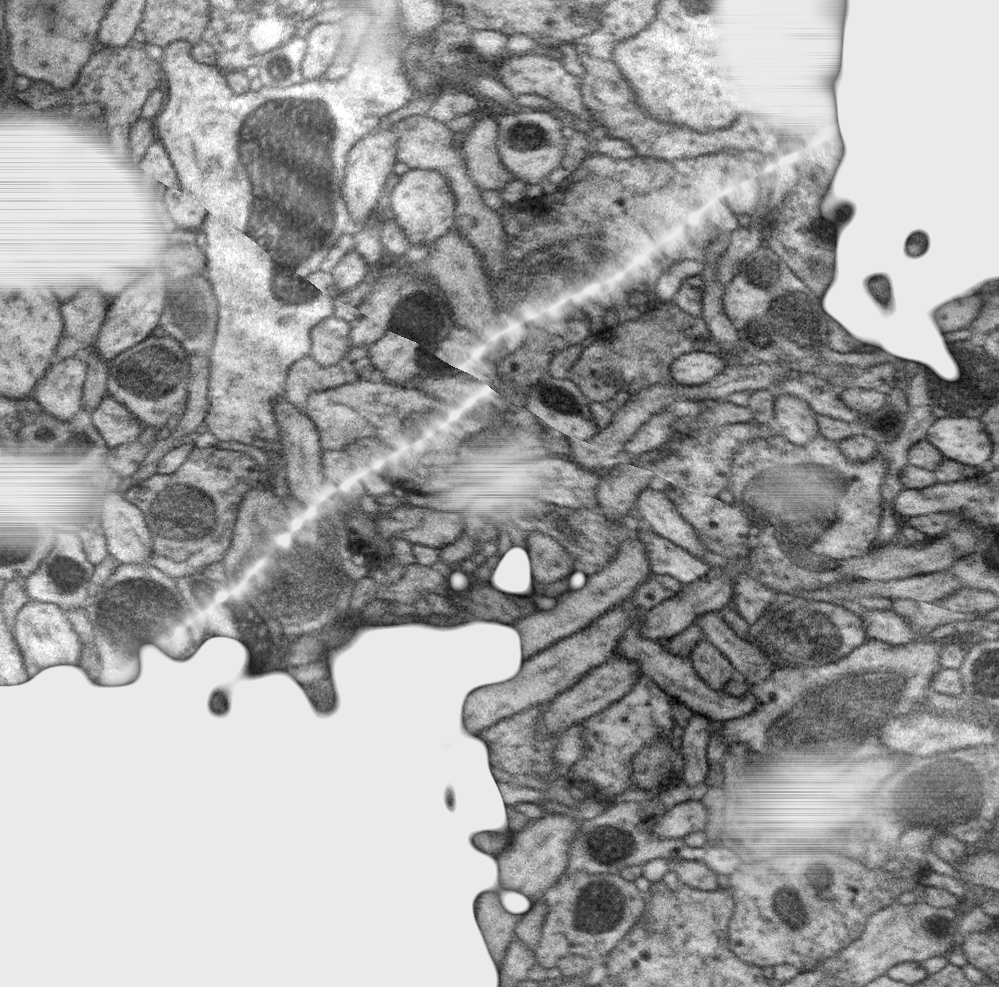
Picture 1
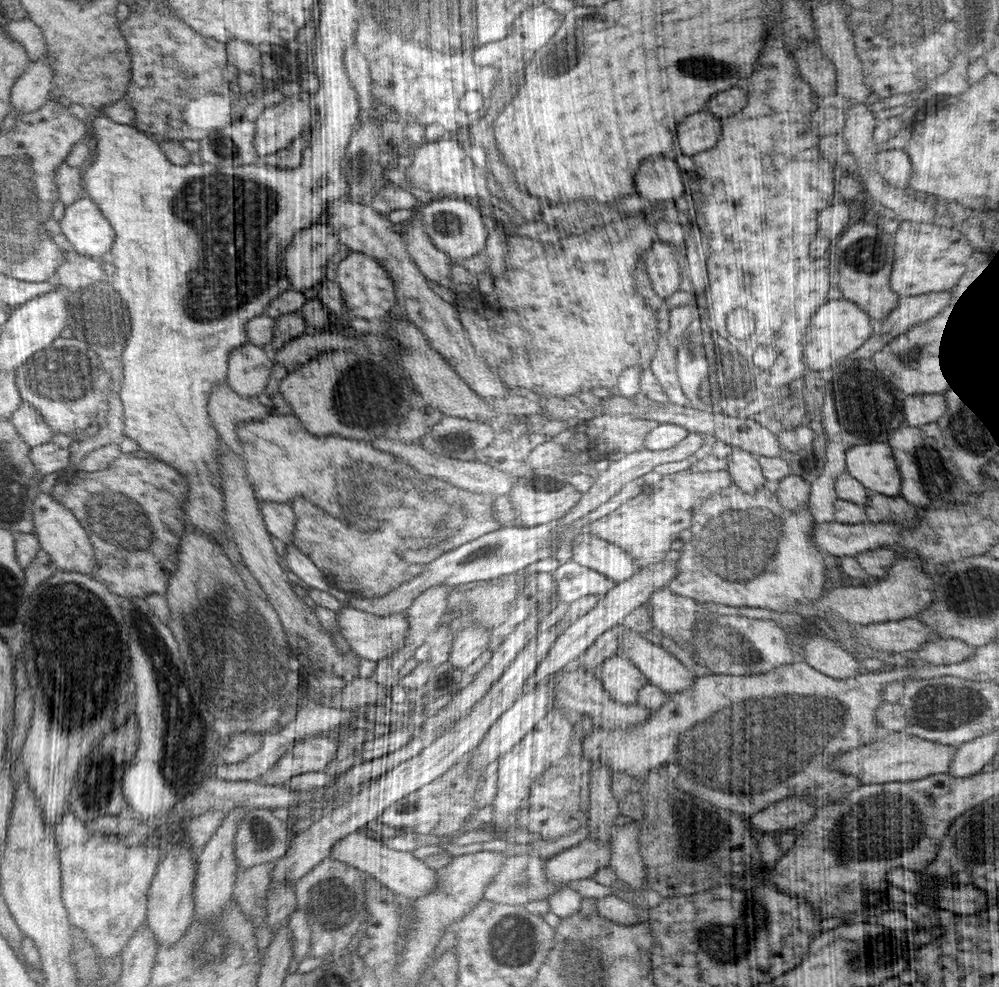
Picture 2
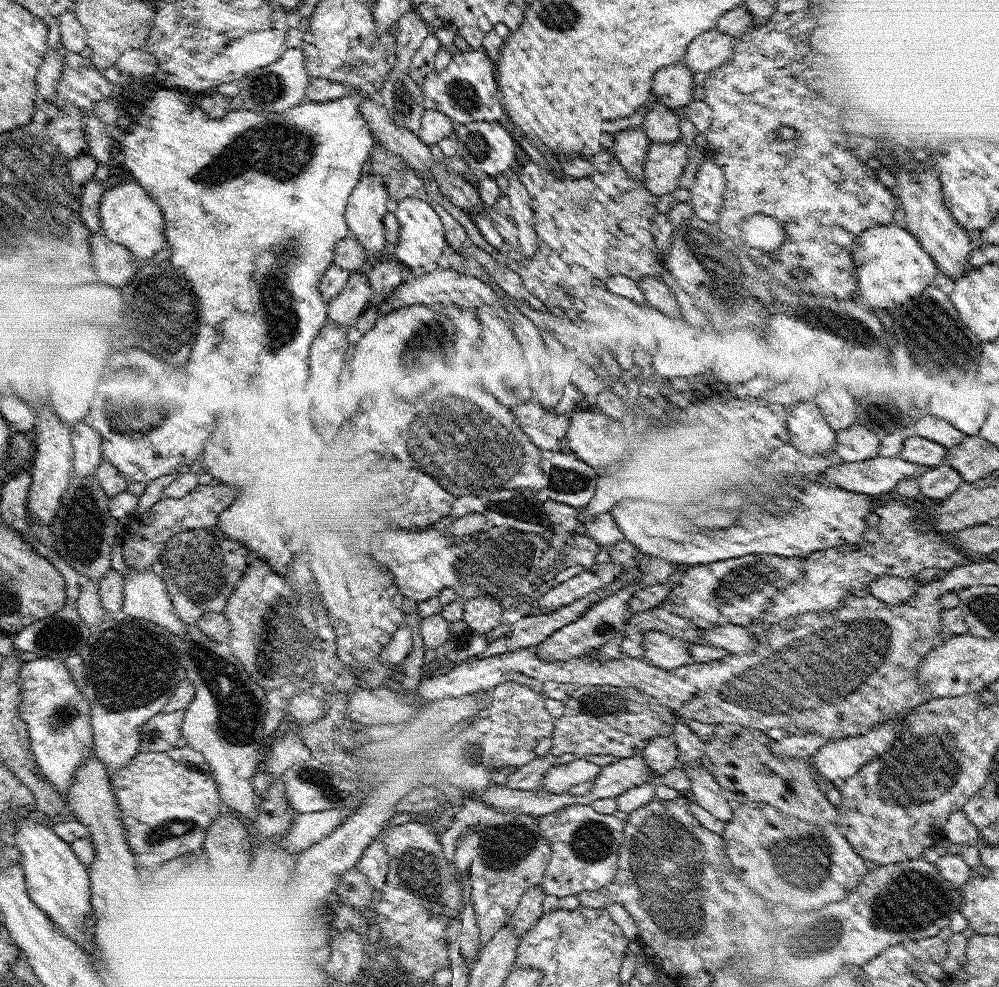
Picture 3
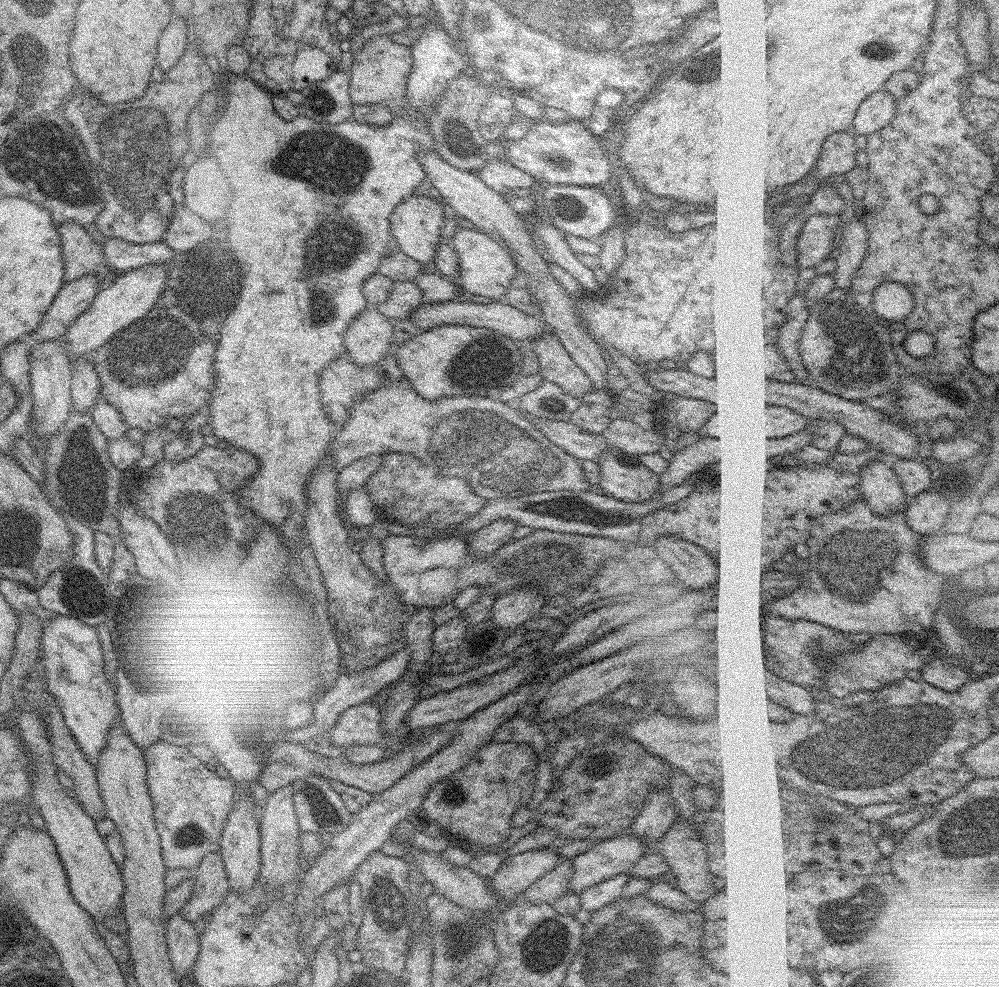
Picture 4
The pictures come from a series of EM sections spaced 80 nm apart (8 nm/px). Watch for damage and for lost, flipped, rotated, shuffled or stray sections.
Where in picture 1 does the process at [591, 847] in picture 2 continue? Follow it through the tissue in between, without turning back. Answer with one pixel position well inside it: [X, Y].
[690, 817]

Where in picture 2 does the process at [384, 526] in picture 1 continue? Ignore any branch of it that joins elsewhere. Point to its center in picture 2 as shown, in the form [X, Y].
[376, 639]

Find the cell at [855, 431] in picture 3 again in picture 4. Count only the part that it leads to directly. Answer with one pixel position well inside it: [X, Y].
[927, 514]

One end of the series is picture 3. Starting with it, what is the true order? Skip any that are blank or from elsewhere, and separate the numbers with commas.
3, 4, 2, 1

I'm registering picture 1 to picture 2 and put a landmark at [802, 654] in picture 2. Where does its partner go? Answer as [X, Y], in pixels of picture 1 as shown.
[873, 630]

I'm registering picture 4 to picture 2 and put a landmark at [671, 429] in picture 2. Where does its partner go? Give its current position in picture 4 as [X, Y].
[787, 415]

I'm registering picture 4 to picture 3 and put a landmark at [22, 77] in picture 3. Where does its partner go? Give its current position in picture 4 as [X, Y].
[142, 57]

